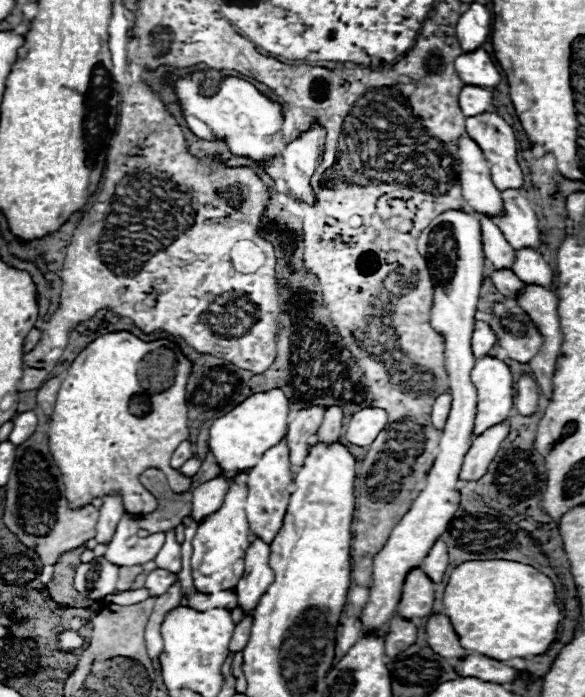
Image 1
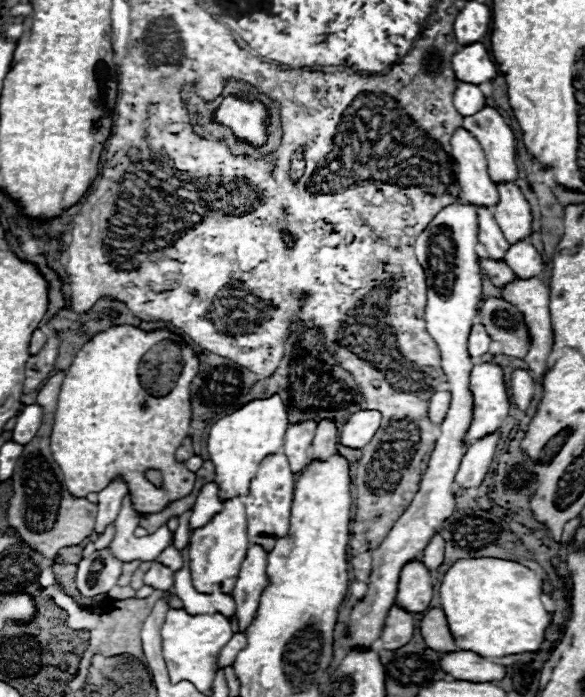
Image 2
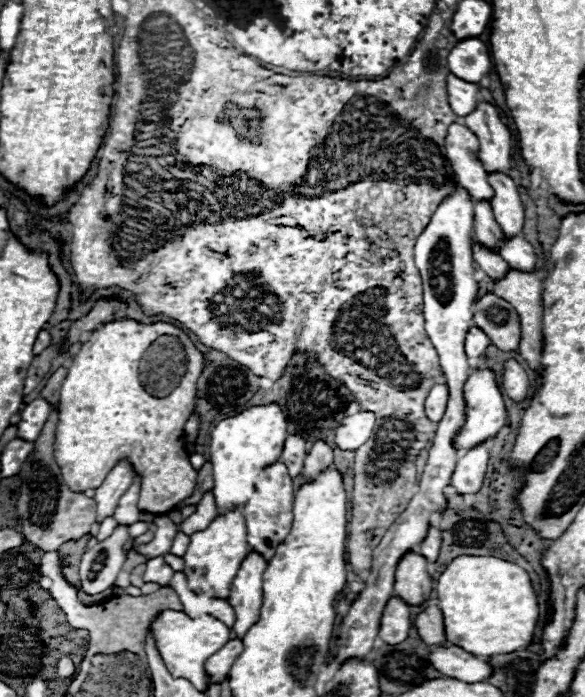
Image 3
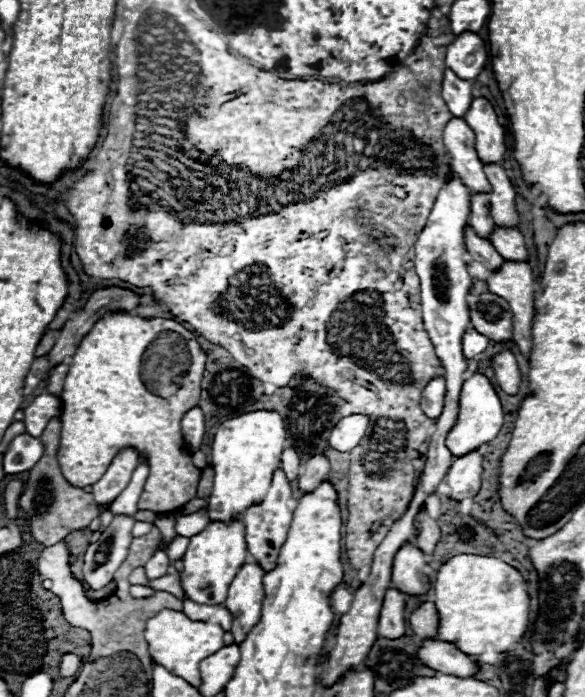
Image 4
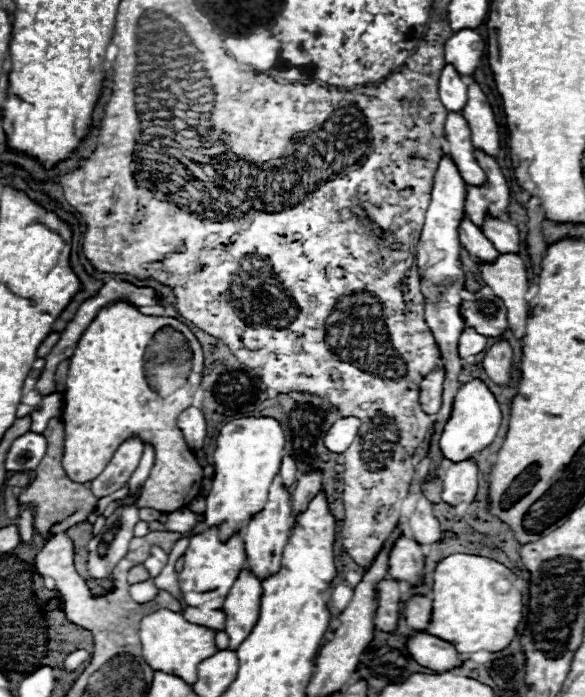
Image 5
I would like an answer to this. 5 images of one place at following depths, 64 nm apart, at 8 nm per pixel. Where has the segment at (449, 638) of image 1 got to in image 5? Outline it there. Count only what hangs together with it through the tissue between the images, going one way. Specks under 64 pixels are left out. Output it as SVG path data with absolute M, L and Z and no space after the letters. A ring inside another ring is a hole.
M424 596L410 598L406 604L406 610L404 610L404 618L412 630L424 632L432 618L432 600L424 598Z

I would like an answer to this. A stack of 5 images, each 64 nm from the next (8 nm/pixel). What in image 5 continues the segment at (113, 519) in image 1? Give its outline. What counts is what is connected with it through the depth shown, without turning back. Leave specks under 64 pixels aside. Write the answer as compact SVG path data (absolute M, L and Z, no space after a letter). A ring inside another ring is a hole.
M130 438L126 440L112 456L110 464L106 466L106 470L102 472L102 476L98 476L90 490L94 492L94 496L104 498L120 488L124 488L128 484L128 478L132 476L132 472L136 470L140 456L142 456L144 444L138 438Z

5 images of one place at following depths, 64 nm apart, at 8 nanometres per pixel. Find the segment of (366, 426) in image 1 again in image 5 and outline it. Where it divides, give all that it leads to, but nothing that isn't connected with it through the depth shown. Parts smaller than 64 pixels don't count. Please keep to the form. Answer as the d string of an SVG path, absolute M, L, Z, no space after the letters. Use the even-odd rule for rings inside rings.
M354 416L348 418L340 418L328 432L324 438L324 444L328 450L332 452L344 452L346 448L350 448L350 444L354 442L354 436L358 434L360 428L360 420Z

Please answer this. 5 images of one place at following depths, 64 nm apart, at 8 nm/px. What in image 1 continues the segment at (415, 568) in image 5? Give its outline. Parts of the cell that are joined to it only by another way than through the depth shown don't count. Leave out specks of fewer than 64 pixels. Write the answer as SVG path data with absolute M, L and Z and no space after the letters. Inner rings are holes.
M412 570L406 576L402 600L398 604L398 614L412 620L412 618L426 618L432 612L434 604L434 584L432 580L420 570Z

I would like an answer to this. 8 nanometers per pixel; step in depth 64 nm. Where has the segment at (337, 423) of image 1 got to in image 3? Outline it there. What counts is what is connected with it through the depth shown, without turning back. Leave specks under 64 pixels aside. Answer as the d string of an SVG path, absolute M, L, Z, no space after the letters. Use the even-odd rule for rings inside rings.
M316 440L312 444L306 460L304 460L304 470L302 470L304 480L310 480L312 476L318 476L324 468L328 468L332 464L332 458L334 458L332 448L324 440Z

